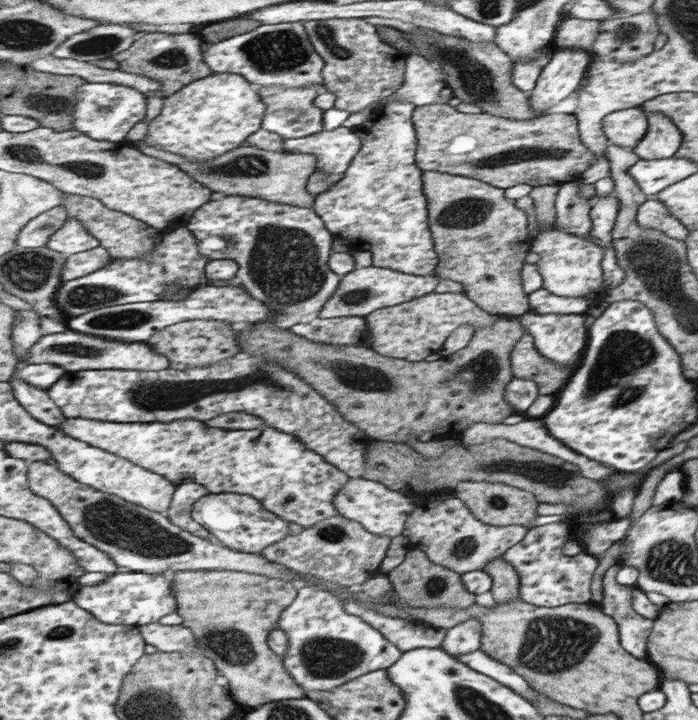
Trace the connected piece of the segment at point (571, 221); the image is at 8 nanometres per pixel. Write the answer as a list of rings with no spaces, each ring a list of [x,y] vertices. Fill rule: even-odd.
[[[581,181],[563,183],[556,197],[558,231],[564,231],[577,237],[594,240],[592,236],[591,204],[586,197],[578,195]]]

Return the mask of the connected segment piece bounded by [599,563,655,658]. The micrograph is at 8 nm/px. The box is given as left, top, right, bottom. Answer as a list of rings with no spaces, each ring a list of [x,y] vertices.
[[[618,563],[612,566],[602,576],[602,592],[604,594],[600,605],[602,612],[607,613],[620,624],[620,636],[624,636],[624,648],[632,652],[636,658],[646,656],[646,642],[650,630],[654,628],[655,620],[640,615],[632,604],[634,595],[632,589],[616,580],[616,573],[620,570]]]

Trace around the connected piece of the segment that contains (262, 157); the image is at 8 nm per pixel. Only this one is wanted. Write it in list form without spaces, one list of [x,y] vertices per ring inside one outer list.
[[[144,140],[135,143],[138,150],[142,150],[148,156],[178,164],[188,176],[192,176],[192,180],[204,184],[206,188],[212,188],[212,192],[217,192],[218,195],[248,196],[272,200],[272,202],[280,202],[280,204],[313,208],[315,197],[306,190],[309,176],[316,168],[316,160],[311,154],[288,153],[286,151],[270,152],[245,145],[204,161],[192,161],[184,155],[144,143]]]

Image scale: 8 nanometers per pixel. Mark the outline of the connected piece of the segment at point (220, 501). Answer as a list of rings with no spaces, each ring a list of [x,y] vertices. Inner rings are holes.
[[[209,492],[192,504],[191,517],[226,547],[248,553],[262,553],[266,546],[280,542],[291,532],[284,519],[262,507],[258,499],[248,494]]]

